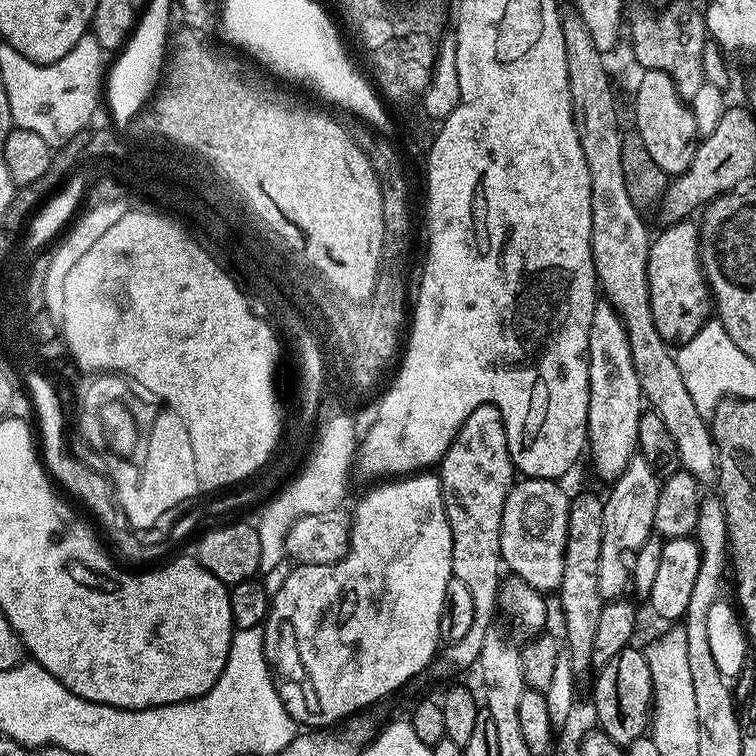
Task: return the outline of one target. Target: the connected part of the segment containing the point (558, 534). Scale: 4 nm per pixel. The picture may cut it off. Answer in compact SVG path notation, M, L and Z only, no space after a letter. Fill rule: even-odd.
M517 479L502 510L500 558L503 567L543 594L559 589L566 554L570 496L558 485L556 480Z

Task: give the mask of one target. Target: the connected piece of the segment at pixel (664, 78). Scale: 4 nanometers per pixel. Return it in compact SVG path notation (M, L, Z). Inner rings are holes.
M649 68L639 73L640 81L636 84L636 122L634 129L642 136L650 155L657 162L669 177L675 178L681 176L690 166L690 162L696 153L696 145L698 143L698 135L696 136L696 116L691 112L689 101L683 100L678 94L678 90L674 86L674 82L670 78L670 74L666 74L657 68Z

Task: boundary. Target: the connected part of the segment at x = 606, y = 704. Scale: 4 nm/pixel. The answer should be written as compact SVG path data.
M636 646L623 648L606 666L599 669L596 685L592 688L592 704L596 707L599 731L605 732L614 742L627 746L645 735L650 728L652 714L652 679L648 657Z

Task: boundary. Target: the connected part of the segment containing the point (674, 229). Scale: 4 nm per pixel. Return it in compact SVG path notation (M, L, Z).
M691 219L667 225L665 232L655 233L648 255L648 285L650 310L654 310L654 326L669 345L690 342L698 330L707 324L714 312L708 279L700 267L700 230Z

